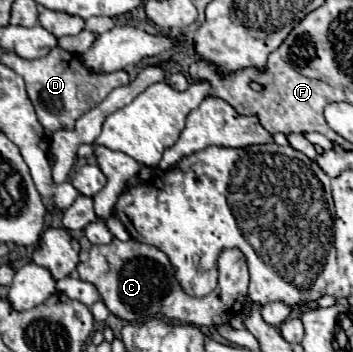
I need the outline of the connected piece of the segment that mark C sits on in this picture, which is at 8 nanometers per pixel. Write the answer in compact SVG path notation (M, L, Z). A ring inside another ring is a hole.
M116 238L110 244L94 244L92 246L90 258L86 262L78 264L78 278L94 284L96 290L100 292L106 308L114 316L118 316L120 320L130 322L130 324L144 324L150 318L164 316L164 318L178 320L182 324L192 324L192 326L214 326L214 324L220 326L242 312L244 302L246 302L246 292L248 292L248 268L246 268L246 260L244 260L242 252L238 252L238 250L222 250L222 266L220 266L220 278L218 278L216 292L210 292L208 296L196 298L196 296L188 296L182 290L180 282L174 276L174 268L172 268L172 264L164 252L160 252L156 246L140 244L136 240L120 242Z

